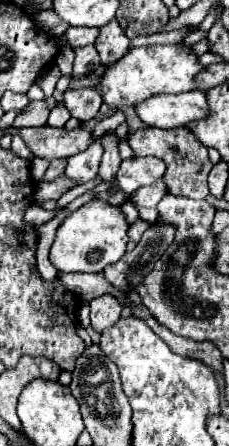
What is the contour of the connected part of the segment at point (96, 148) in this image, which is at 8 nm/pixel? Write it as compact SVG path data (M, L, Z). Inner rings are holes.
M94 140L90 144L90 148L86 148L84 152L68 158L66 176L78 186L86 184L86 182L92 182L98 176L98 164L102 160L102 154L104 154L102 140Z

